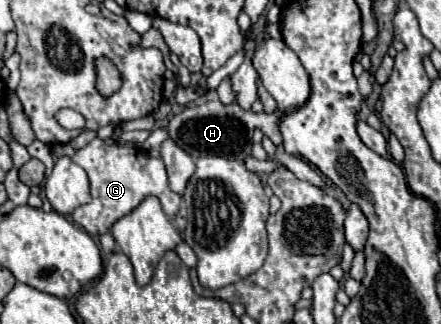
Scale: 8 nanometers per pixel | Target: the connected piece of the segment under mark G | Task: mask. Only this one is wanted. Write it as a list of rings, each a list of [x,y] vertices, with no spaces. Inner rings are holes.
[[[97,136],[87,146],[83,146],[81,150],[75,152],[73,162],[79,164],[87,172],[89,184],[91,184],[91,202],[79,206],[73,212],[73,220],[89,234],[109,232],[109,228],[113,226],[115,220],[129,214],[149,194],[153,194],[161,200],[161,206],[169,218],[173,218],[179,210],[181,196],[169,188],[169,178],[167,178],[163,160],[149,156],[141,148],[123,146],[115,140],[105,142]]]

